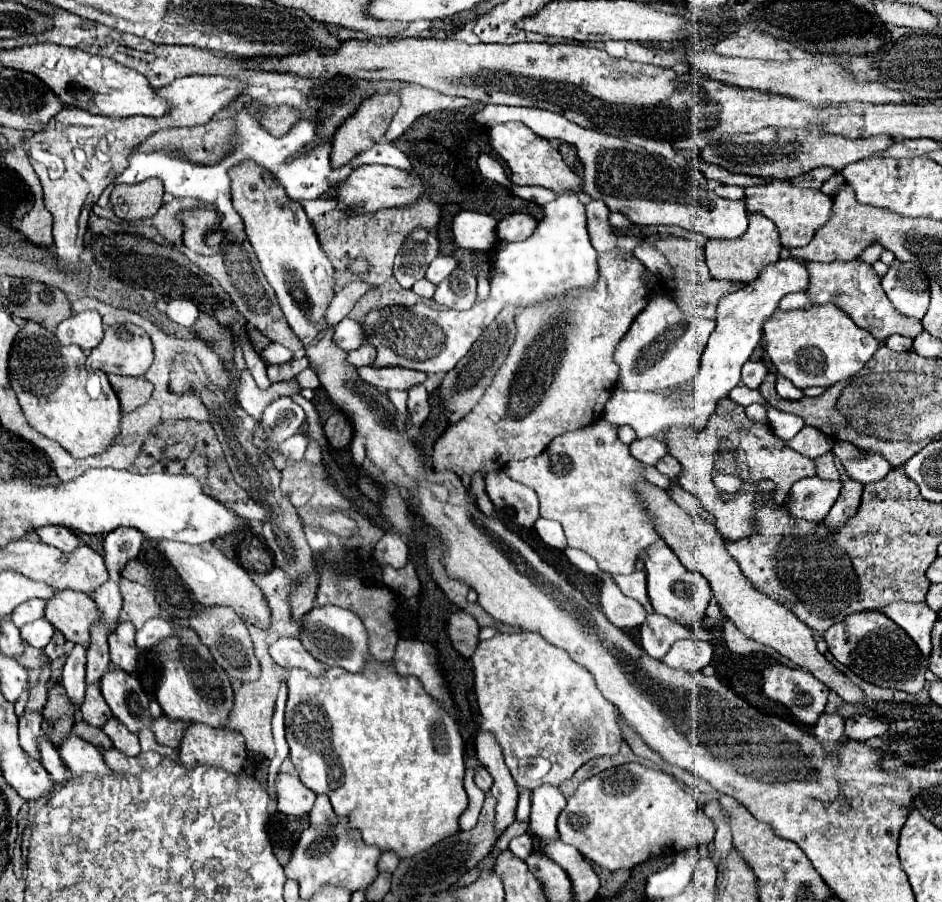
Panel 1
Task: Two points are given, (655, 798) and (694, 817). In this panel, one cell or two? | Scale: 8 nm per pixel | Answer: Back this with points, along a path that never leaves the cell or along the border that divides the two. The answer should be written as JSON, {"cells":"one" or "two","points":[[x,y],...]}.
{"cells":"one","points":[[673,814]]}

